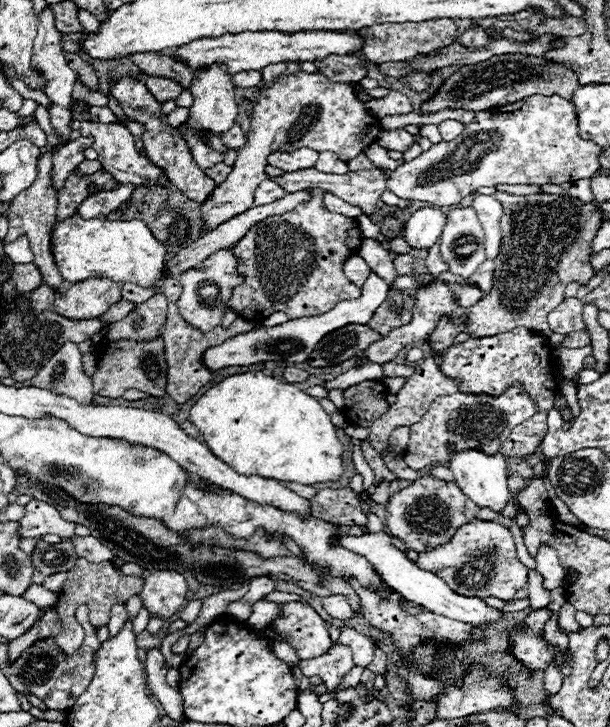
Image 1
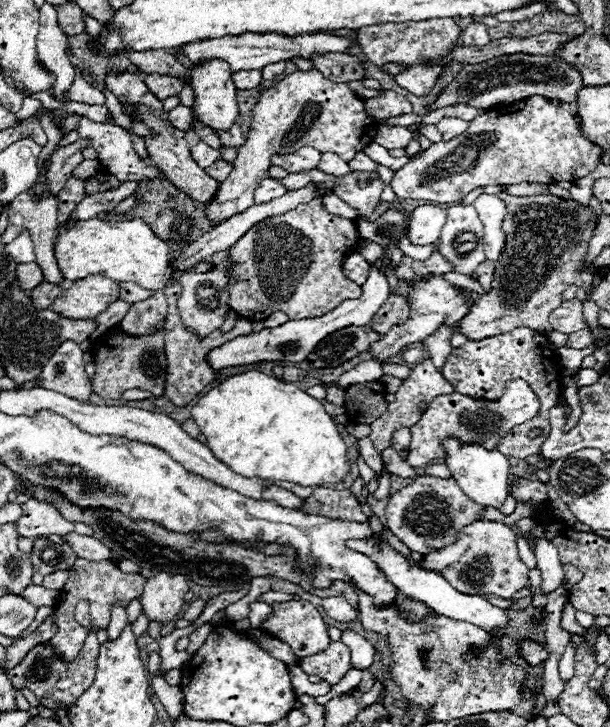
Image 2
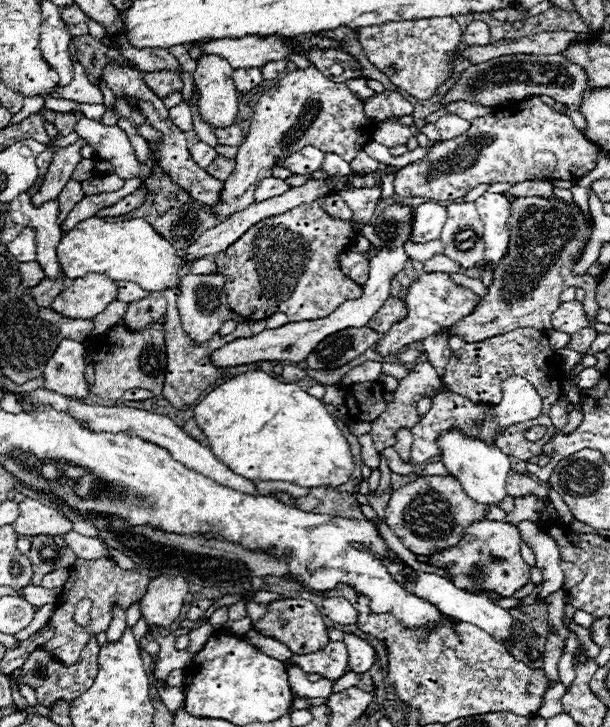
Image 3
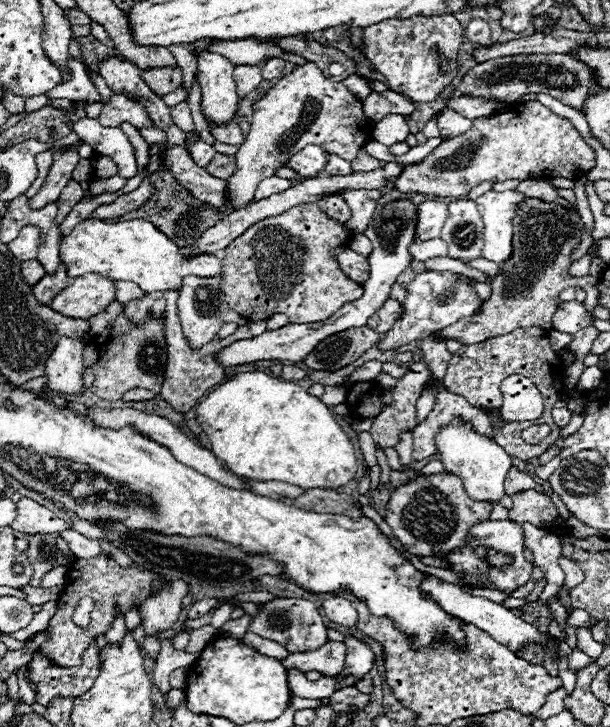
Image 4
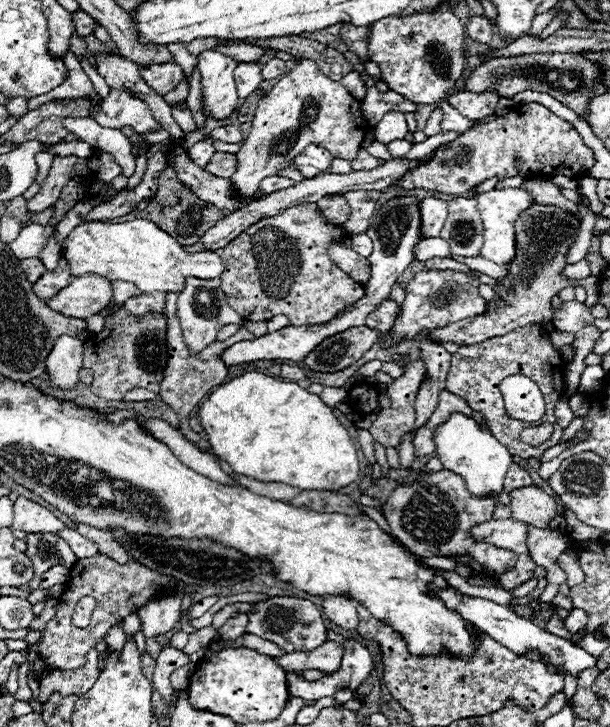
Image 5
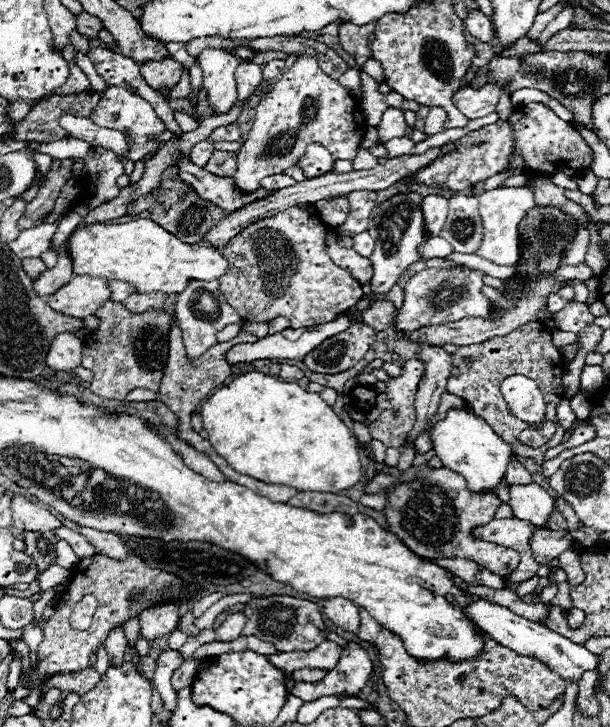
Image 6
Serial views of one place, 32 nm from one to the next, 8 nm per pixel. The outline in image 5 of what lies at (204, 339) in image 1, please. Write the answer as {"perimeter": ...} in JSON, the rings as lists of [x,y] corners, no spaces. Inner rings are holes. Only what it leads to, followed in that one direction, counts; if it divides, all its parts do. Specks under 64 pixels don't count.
{"perimeter":[[[168,292],[166,294],[166,308],[164,308],[164,316],[168,318],[168,326],[166,326],[166,342],[168,342],[168,364],[166,364],[166,370],[164,370],[164,380],[160,384],[160,398],[170,404],[170,408],[180,416],[180,432],[184,432],[184,436],[188,436],[188,440],[196,442],[198,448],[204,448],[208,452],[210,450],[210,444],[206,440],[202,440],[196,432],[190,430],[188,426],[188,414],[200,404],[200,400],[214,388],[214,386],[220,386],[224,382],[224,378],[228,376],[228,370],[224,366],[224,362],[220,360],[220,352],[224,348],[228,348],[230,344],[236,344],[240,340],[254,340],[254,336],[244,328],[240,326],[240,330],[230,336],[228,340],[224,342],[212,342],[208,344],[200,354],[196,356],[190,356],[190,350],[184,342],[184,336],[182,336],[182,328],[180,328],[180,322],[178,322],[178,316],[176,316],[176,298],[178,294],[176,292]]]}

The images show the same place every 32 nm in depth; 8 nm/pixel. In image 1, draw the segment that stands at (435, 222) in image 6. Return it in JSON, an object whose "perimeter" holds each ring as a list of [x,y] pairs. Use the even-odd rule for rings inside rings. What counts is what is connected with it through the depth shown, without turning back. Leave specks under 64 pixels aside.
{"perimeter":[[[422,208],[410,216],[402,236],[410,248],[424,250],[438,242],[444,224],[446,224],[446,214],[440,208]]]}

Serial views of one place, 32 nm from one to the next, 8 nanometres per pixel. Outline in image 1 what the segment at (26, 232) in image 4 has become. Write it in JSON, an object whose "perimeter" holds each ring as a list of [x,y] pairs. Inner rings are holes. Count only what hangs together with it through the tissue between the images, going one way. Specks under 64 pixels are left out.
{"perimeter":[[[22,236],[20,240],[16,240],[12,244],[4,244],[4,252],[6,252],[6,256],[10,256],[10,260],[14,264],[28,264],[34,258],[32,250],[30,250],[30,246],[26,242],[26,236]]]}

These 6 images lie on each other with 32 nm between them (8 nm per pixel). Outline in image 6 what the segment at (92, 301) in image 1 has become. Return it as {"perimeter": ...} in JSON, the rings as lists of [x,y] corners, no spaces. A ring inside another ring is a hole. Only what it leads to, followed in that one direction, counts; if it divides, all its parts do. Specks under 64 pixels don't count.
{"perimeter":[[[74,276],[66,286],[56,294],[46,298],[46,304],[56,312],[62,312],[72,318],[92,316],[110,300],[108,280],[92,276]]]}

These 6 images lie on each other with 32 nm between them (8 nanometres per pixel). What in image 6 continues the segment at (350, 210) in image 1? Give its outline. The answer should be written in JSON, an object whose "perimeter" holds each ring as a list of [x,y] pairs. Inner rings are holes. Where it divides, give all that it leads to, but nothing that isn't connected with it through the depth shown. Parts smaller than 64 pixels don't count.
{"perimeter":[[[336,196],[336,198],[326,198],[320,200],[320,204],[316,204],[320,216],[330,224],[330,226],[340,226],[350,212],[350,204],[344,196]]]}

